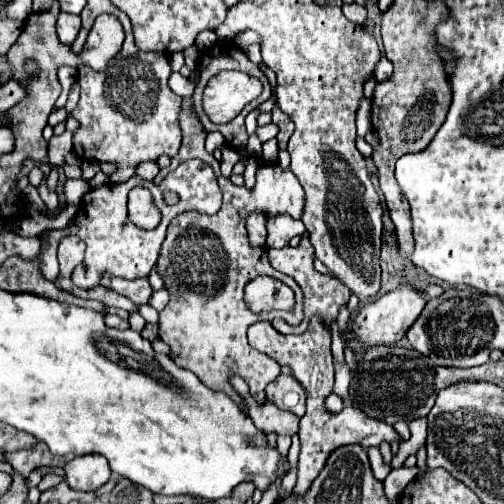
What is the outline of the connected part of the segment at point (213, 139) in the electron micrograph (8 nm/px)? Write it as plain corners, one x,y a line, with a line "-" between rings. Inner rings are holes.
218,131
210,132
207,134
205,140
205,148
208,153
213,154
216,149
227,147
227,143
222,134

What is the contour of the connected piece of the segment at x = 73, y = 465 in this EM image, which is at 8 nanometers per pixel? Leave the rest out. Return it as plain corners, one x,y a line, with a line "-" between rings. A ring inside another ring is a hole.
98,454
76,456
64,466
64,472
68,486
82,492
94,492
110,478
110,466
106,458
100,458

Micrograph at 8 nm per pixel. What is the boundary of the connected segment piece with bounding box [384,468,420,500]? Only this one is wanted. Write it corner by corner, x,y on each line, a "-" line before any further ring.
400,468
400,470
392,470
392,472
388,474
388,478
384,480
386,498
396,500
396,498
402,494
402,490
406,488
406,484
408,484
412,478
416,478
418,474
420,474
418,468

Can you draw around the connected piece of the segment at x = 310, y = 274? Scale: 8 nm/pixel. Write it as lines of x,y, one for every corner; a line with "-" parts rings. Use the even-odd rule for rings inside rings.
306,234
302,236
302,240
296,248
284,246
280,250
268,250
268,258
270,258
270,266
274,266
274,270
280,270
280,272
292,276
304,292
304,320
298,326
306,326
306,316
314,316
314,314
322,314
326,324
330,324
332,318
338,316
338,308
348,302
350,290
340,280
328,278
328,276
314,270
314,266
312,266
314,248
312,248
310,240
306,240

